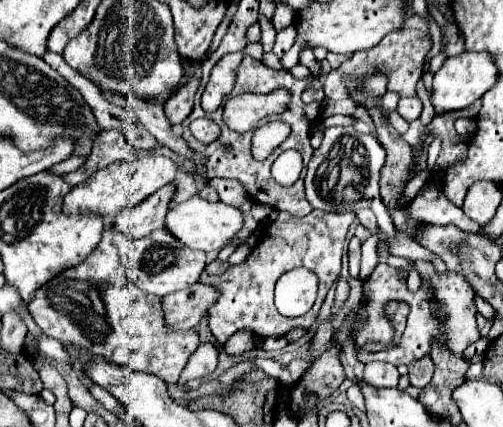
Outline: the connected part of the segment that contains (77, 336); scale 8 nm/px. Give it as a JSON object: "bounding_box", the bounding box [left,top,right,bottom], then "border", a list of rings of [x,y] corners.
{"bounding_box":[29,223,201,383],"border":[[[111,223],[105,225],[95,253],[91,253],[83,265],[65,269],[59,277],[47,281],[43,289],[37,289],[29,301],[29,313],[47,337],[55,337],[67,347],[77,347],[85,355],[101,357],[119,367],[151,373],[167,383],[175,383],[201,341],[195,329],[171,331],[165,323],[159,297],[147,295],[135,285],[127,287],[125,267],[129,243],[131,237],[115,233]]]}

